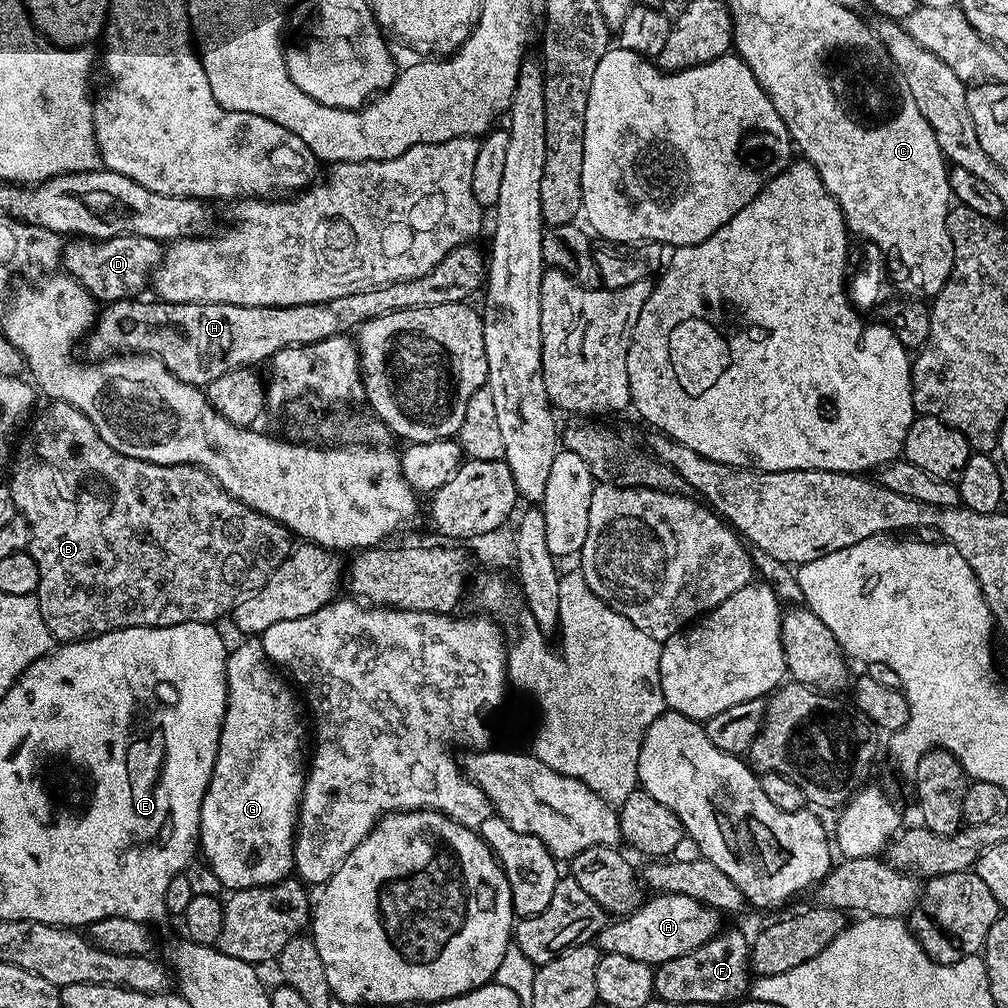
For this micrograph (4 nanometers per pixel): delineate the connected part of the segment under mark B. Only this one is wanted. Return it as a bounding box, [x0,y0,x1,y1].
[10,400,294,642]

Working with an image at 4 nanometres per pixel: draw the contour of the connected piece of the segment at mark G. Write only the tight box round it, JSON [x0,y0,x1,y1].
[198,639,310,890]

